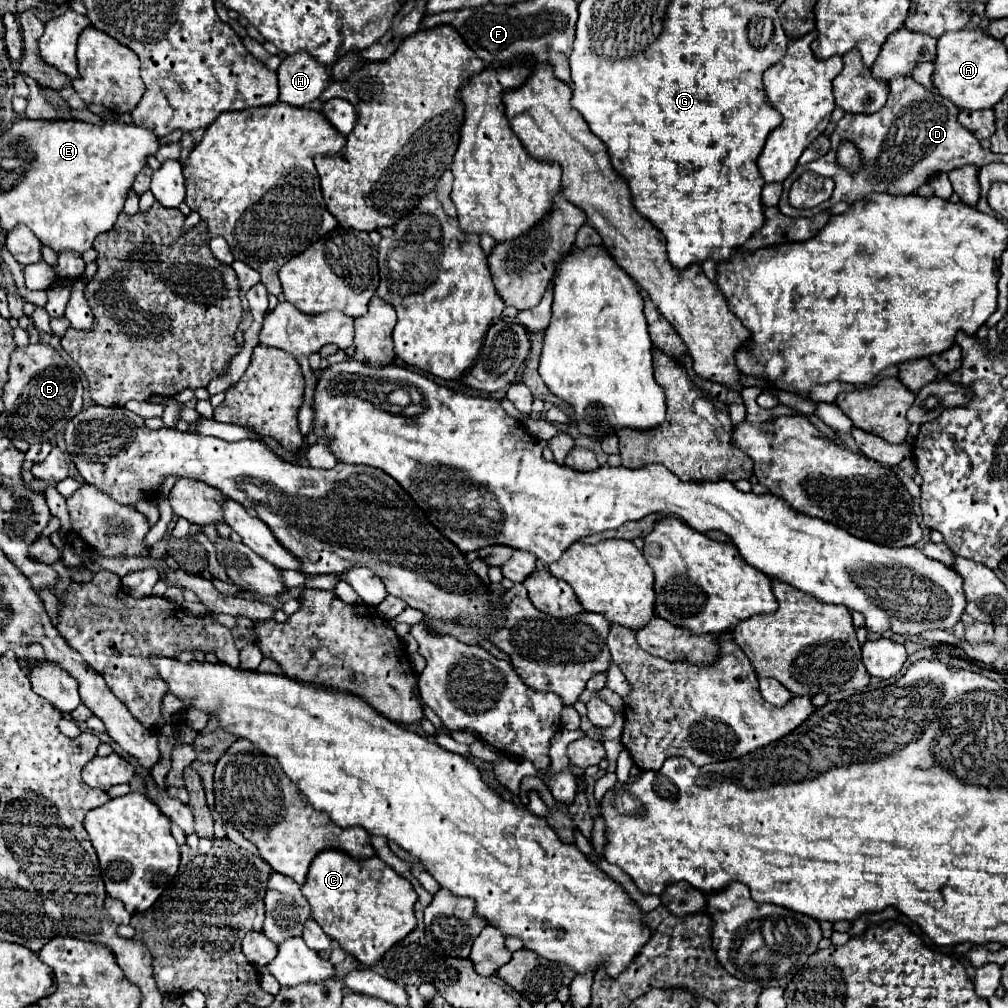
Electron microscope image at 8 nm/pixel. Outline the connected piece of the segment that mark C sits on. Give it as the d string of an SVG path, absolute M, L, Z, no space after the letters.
M322 850L316 854L316 858L310 864L310 872L306 878L306 884L302 886L304 896L312 904L312 918L322 926L322 930L336 940L348 954L352 954L358 962L372 966L380 956L398 940L402 940L406 934L410 934L416 928L416 918L414 918L414 902L416 902L416 892L414 886L394 872L386 862L382 862L378 856L364 858L364 860L354 860L350 854L342 850Z

